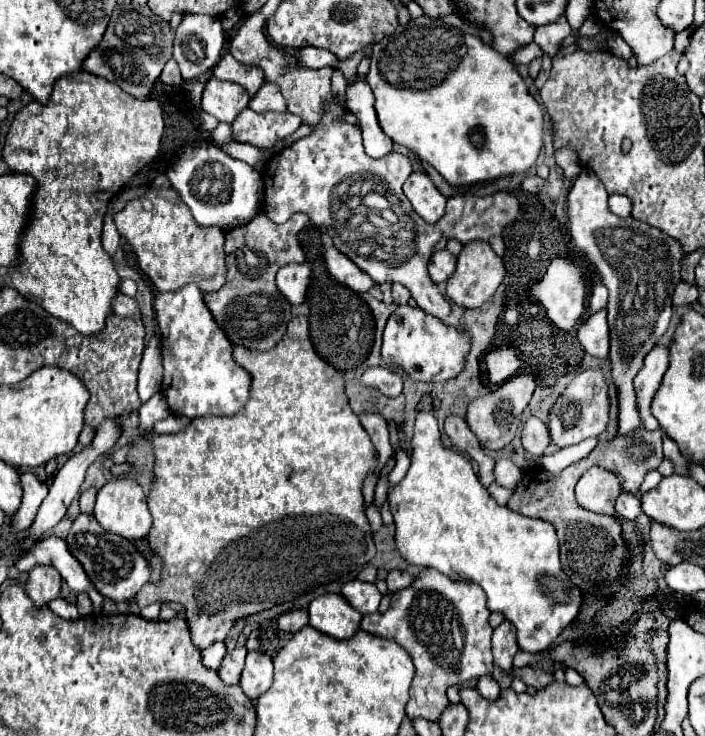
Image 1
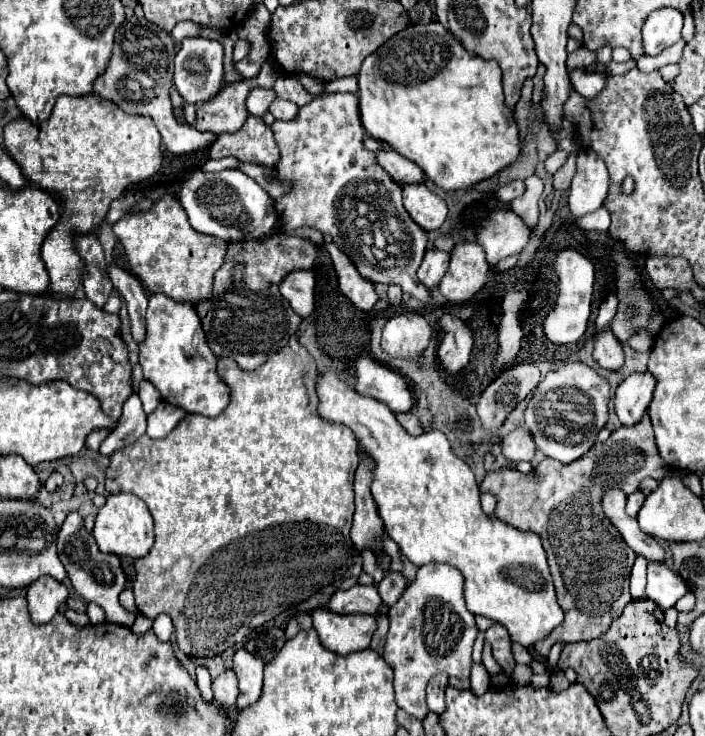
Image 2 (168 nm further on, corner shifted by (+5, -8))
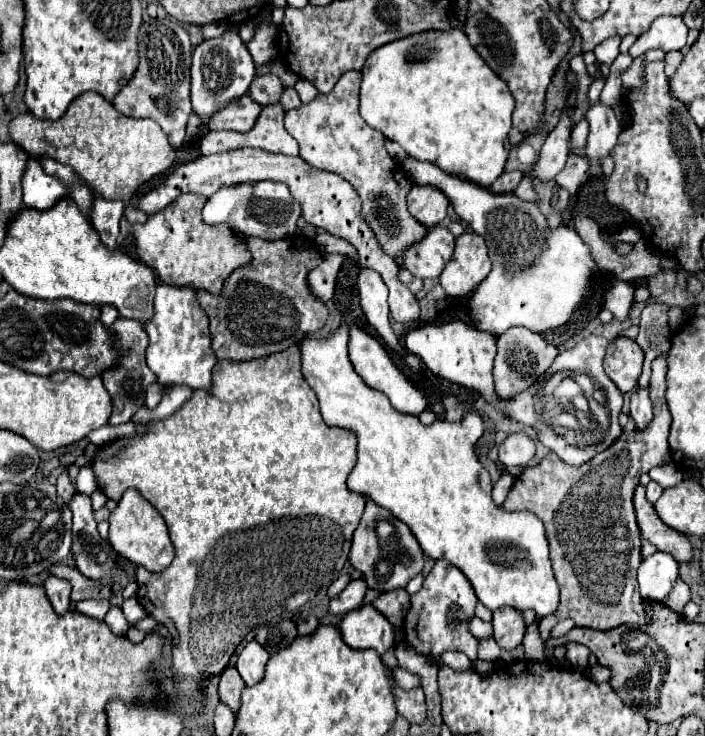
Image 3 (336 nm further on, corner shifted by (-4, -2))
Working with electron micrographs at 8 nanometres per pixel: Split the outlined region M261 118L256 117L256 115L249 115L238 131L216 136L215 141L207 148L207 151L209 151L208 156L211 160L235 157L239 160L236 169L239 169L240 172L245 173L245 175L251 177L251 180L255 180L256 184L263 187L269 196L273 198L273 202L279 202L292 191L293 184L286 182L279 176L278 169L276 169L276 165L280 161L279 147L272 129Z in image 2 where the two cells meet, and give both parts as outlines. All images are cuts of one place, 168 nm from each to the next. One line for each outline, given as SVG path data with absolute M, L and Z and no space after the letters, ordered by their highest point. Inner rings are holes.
M249 115L238 131L216 136L207 148L209 159L235 157L239 161L276 166L280 161L279 147L272 129L261 118Z
M239 161L236 169L239 169L240 172L251 177L251 180L255 180L256 184L263 187L269 196L273 198L273 202L279 202L292 191L293 184L286 182L279 176L276 166Z

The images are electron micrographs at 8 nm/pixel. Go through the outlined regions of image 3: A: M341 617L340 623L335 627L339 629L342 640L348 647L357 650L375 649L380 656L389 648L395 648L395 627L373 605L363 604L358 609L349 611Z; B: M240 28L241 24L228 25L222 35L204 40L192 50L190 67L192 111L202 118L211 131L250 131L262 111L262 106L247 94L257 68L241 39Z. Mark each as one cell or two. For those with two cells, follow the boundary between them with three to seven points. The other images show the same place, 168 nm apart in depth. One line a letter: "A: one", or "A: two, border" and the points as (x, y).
A: one
B: two, border (246, 94), (241, 94), (216, 110), (206, 123)

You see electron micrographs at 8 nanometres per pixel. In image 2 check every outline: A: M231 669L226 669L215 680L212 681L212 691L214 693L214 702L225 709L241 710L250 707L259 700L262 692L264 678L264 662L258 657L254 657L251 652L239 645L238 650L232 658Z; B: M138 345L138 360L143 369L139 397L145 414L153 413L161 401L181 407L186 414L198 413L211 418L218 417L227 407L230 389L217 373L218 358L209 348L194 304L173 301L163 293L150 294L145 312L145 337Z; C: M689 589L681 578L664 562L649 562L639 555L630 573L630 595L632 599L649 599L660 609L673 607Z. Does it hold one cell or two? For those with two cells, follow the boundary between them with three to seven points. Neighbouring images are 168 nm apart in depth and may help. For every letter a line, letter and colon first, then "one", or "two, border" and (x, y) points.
A: two, border (231, 668), (237, 679), (238, 695), (235, 702), (236, 707)
B: two, border (143, 379), (148, 380), (158, 390), (162, 400)
C: two, border (650, 562), (645, 569), (645, 597)

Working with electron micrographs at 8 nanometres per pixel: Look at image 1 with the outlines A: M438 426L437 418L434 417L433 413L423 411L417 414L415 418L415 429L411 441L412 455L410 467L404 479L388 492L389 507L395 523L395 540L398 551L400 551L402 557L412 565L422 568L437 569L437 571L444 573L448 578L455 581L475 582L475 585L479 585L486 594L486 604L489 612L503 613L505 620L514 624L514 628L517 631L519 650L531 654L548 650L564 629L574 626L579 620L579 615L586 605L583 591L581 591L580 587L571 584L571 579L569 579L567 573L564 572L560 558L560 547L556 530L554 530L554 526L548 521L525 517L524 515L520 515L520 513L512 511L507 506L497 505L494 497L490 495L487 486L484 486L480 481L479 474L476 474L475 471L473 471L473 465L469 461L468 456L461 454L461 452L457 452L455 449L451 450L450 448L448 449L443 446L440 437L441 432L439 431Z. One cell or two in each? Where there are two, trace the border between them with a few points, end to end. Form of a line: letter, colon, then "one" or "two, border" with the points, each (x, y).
A: one

